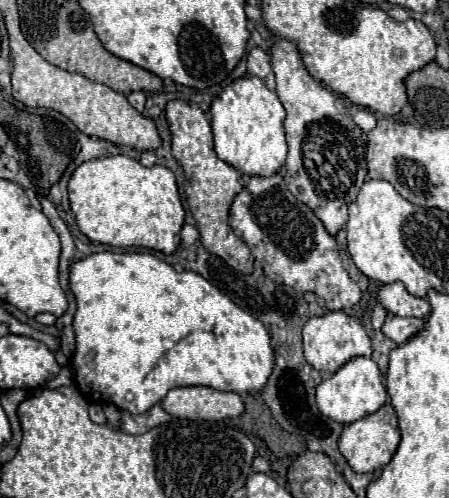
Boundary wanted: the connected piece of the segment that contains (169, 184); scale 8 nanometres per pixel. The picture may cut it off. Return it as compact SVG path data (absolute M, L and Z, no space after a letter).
M112 155L82 163L68 181L70 207L80 231L112 247L144 247L170 255L180 245L184 207L174 173L164 165L144 167L126 155Z

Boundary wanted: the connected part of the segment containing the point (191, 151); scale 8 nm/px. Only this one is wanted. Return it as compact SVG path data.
M182 99L170 101L166 105L166 119L170 125L170 133L172 133L172 155L184 167L184 175L186 175L184 195L196 219L196 227L200 231L204 249L224 259L234 271L250 275L254 267L254 257L248 245L242 239L238 239L232 227L228 225L230 205L234 197L244 189L242 175L232 165L218 159L214 151L214 143L212 143L210 121L206 119L206 113L196 103L182 101Z

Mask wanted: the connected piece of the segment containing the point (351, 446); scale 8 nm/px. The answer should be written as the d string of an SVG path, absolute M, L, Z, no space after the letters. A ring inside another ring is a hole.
M390 403L380 407L376 413L346 425L338 439L340 453L356 473L374 473L378 469L384 469L390 463L392 455L396 453L398 443L400 443L400 429L396 423L396 413Z

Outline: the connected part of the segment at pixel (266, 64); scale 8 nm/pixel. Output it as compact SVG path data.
M252 49L248 55L248 75L258 77L264 81L264 85L272 91L274 89L274 73L270 67L270 59L262 49Z

